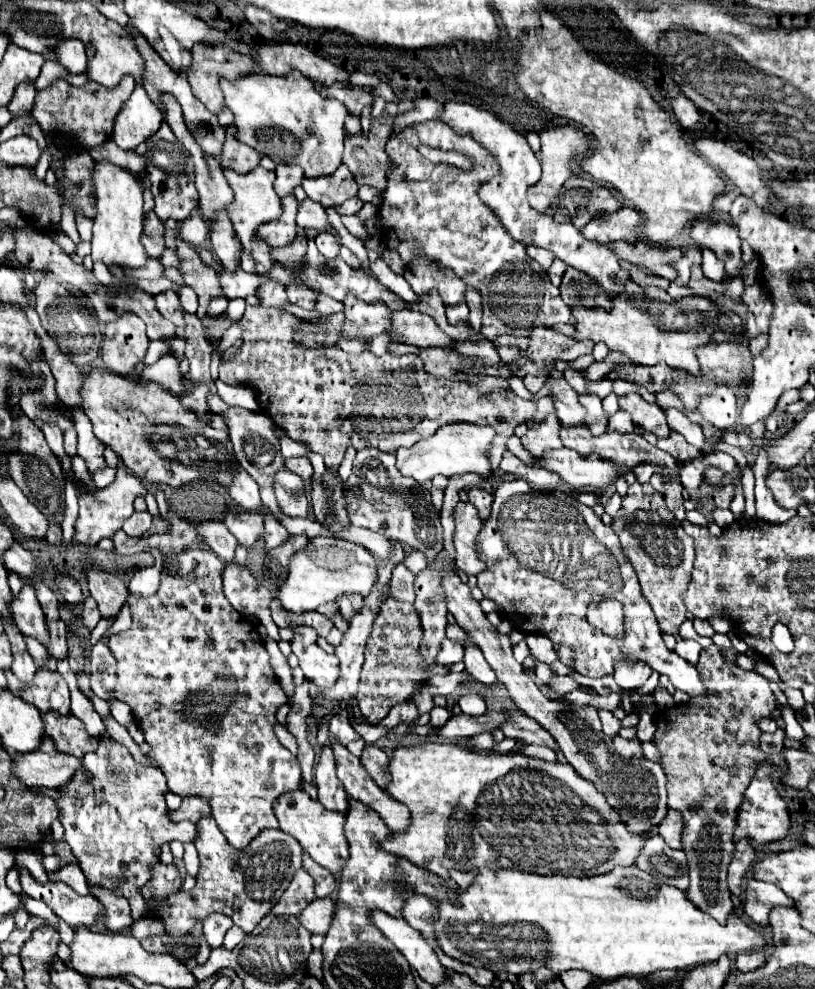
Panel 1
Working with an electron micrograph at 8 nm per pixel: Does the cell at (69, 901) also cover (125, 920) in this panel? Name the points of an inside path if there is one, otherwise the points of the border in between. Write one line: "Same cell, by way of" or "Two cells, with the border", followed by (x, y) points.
Two cells, with the border (90, 894), (95, 896), (95, 898), (97, 898), (97, 900), (99, 900), (99, 902), (101, 902), (102, 904), (102, 922)

